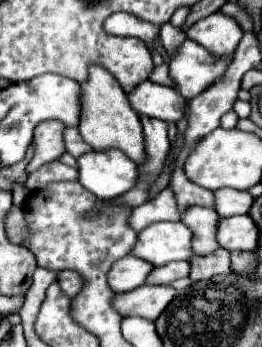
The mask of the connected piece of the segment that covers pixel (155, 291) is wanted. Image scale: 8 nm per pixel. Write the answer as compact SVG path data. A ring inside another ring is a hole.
M144 285L136 291L118 293L114 297L114 309L124 317L138 315L148 321L156 321L176 295L178 291L168 285Z

